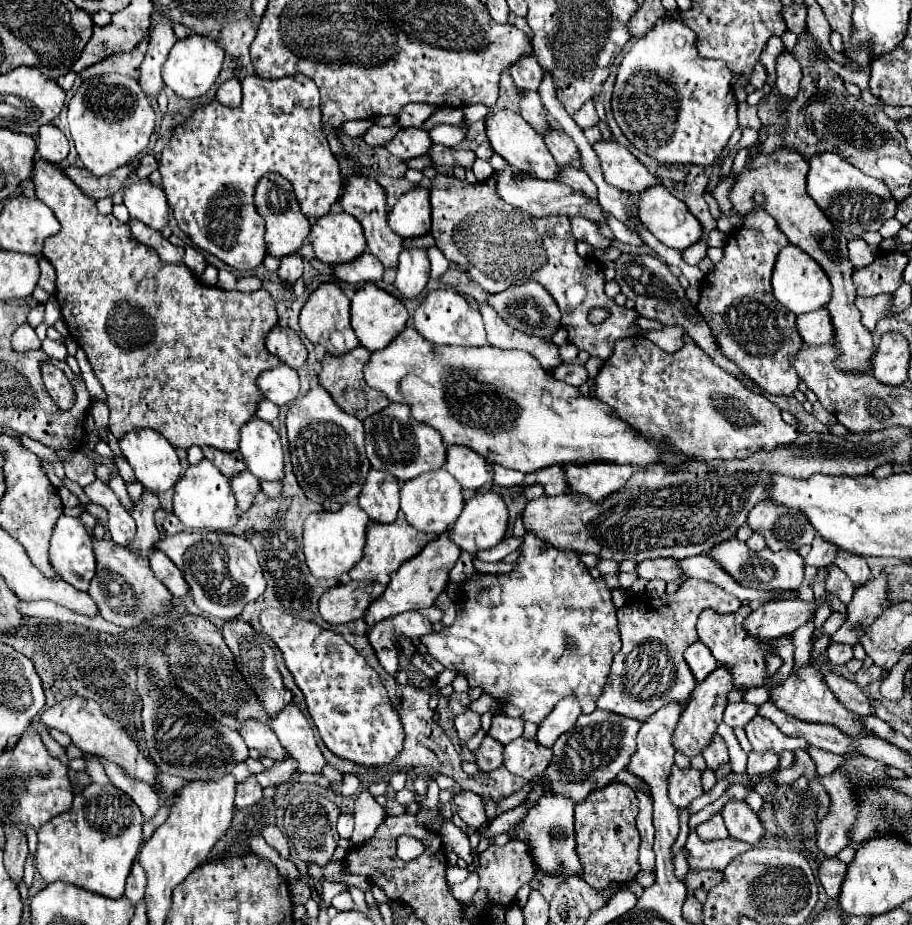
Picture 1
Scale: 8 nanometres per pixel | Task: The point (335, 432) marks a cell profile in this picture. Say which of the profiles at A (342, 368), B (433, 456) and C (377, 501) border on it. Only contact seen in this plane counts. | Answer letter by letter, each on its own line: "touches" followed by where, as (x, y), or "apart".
A: touches (338, 405)
B: touches (364, 444)
C: touches (364, 484)

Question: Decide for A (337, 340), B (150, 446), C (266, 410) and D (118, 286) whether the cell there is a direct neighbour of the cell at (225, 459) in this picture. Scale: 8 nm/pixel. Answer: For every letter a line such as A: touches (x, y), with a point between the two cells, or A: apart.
A: apart
B: apart
C: apart
D: touches (219, 449)

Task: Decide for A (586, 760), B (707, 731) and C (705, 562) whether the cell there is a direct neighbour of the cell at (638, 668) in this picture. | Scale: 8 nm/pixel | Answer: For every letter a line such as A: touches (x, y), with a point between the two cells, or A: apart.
A: touches (621, 714)
B: touches (692, 691)
C: touches (717, 585)

